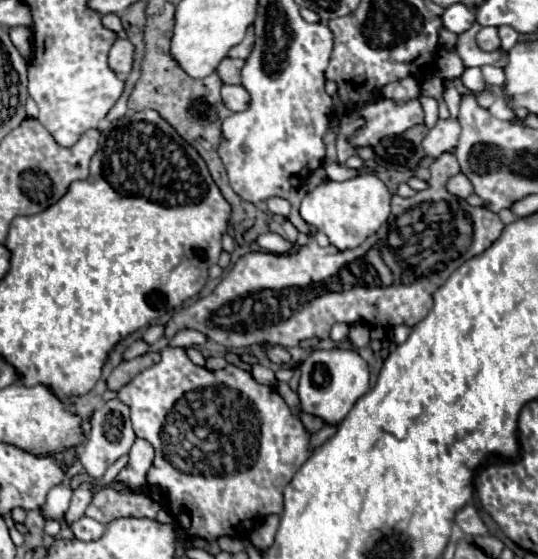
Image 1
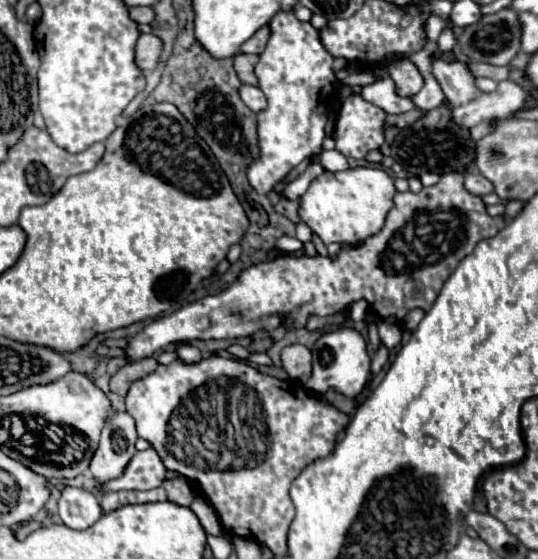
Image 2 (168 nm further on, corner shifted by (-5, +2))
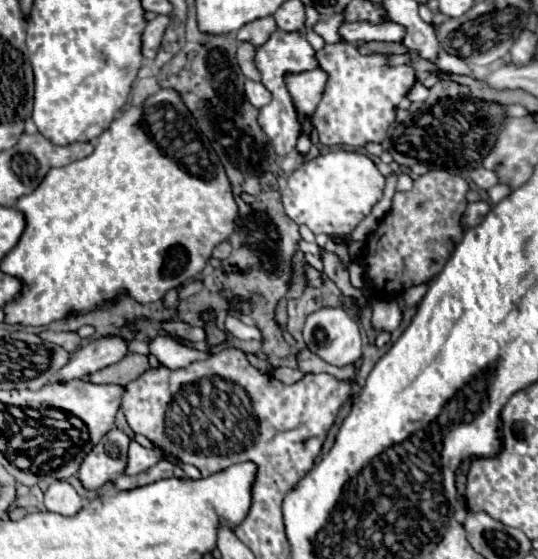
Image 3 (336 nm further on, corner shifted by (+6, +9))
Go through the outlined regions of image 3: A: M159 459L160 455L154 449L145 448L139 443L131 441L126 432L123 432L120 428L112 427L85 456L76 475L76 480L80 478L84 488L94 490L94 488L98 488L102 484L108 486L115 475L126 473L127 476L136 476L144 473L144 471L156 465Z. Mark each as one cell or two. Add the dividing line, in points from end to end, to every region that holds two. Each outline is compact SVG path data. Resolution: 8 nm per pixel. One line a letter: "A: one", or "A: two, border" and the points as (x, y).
A: two, border (130, 440), (126, 451), (125, 472)

